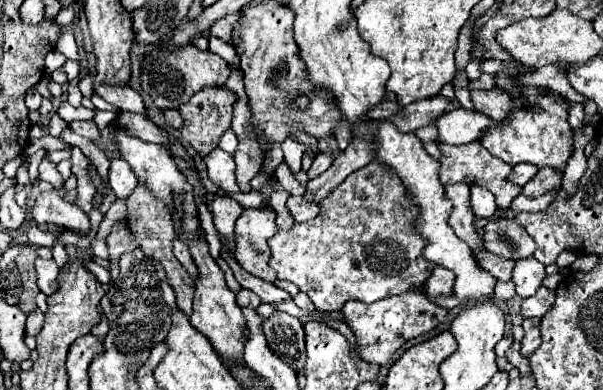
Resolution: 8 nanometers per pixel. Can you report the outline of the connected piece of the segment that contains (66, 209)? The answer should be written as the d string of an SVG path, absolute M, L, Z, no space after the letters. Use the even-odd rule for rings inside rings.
M57 192L39 194L31 208L33 224L57 224L77 232L91 232L91 222L85 212L79 212L71 202L59 198Z

